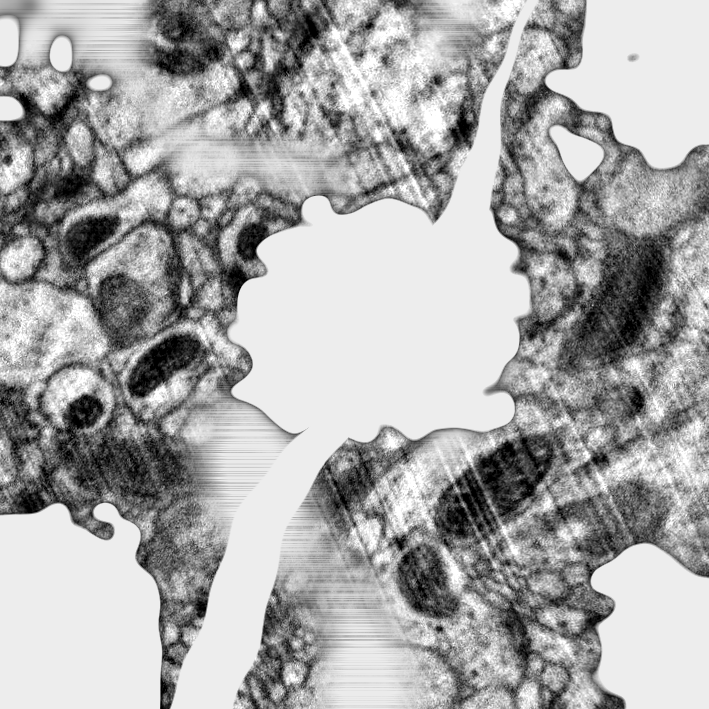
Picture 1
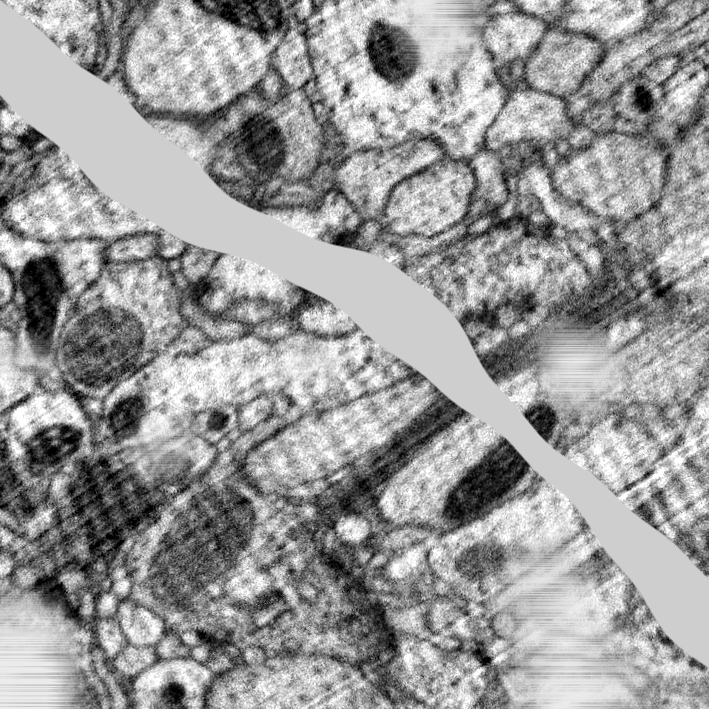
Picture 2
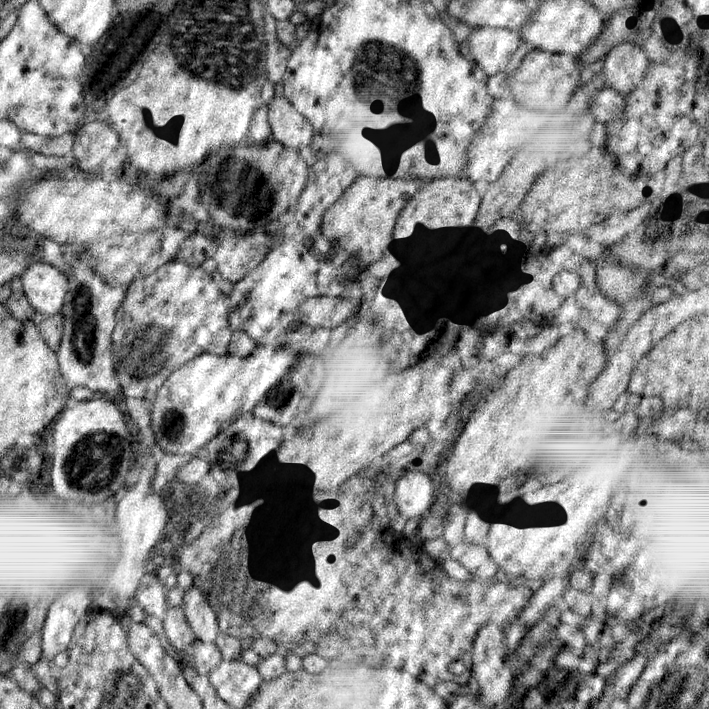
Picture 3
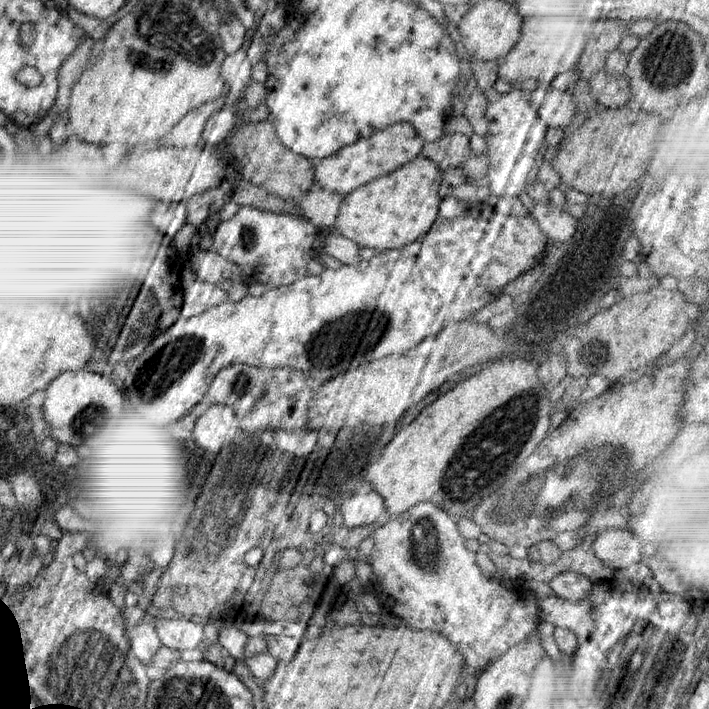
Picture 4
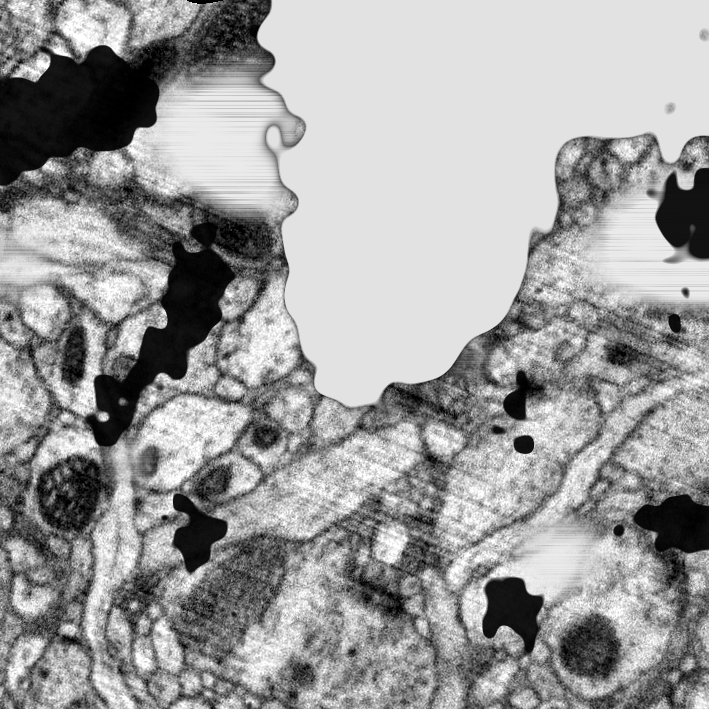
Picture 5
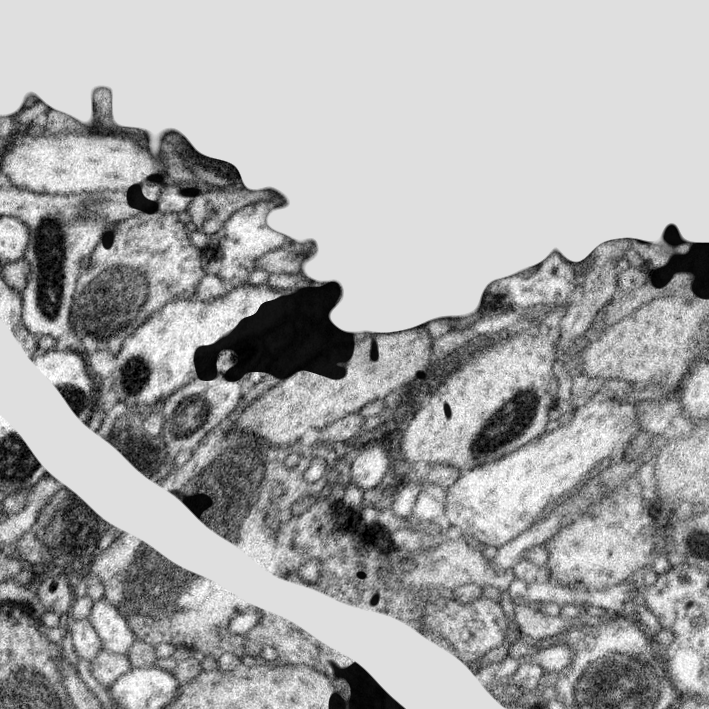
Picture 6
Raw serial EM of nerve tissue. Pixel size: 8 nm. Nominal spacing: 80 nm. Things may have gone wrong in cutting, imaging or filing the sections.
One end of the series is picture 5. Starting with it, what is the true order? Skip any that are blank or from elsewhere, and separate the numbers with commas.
5, 3, 6, 2, 4, 1

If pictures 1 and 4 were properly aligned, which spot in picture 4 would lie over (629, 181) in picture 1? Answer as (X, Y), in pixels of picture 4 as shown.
(599, 140)

